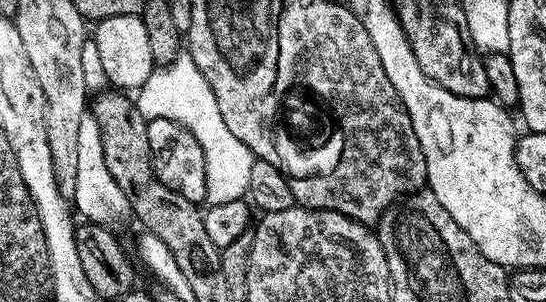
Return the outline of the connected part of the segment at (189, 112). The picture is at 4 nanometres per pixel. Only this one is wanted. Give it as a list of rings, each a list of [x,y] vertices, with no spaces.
[[[181,54],[175,60],[171,60],[169,64],[157,67],[145,84],[135,93],[134,103],[145,118],[154,116],[170,118],[181,124],[186,130],[190,130],[190,134],[194,134],[194,138],[198,138],[198,144],[202,146],[202,154],[206,154],[208,204],[225,204],[235,200],[244,200],[248,196],[250,170],[254,166],[256,157],[245,144],[238,142],[238,138],[234,138],[234,133],[227,128],[226,121],[223,120],[222,114],[218,110],[218,101],[214,99],[214,90],[210,90],[210,82],[206,82],[206,78],[202,78],[202,70],[198,70],[198,66],[194,66],[191,56]]]

